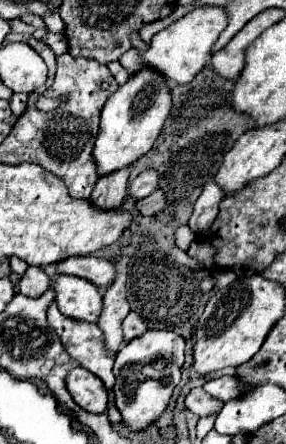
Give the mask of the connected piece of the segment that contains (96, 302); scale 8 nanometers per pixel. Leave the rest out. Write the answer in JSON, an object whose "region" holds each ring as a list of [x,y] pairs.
{"region":[[[56,274],[50,286],[56,292],[56,302],[64,316],[88,322],[98,320],[102,310],[102,294],[92,282],[76,276]]]}

